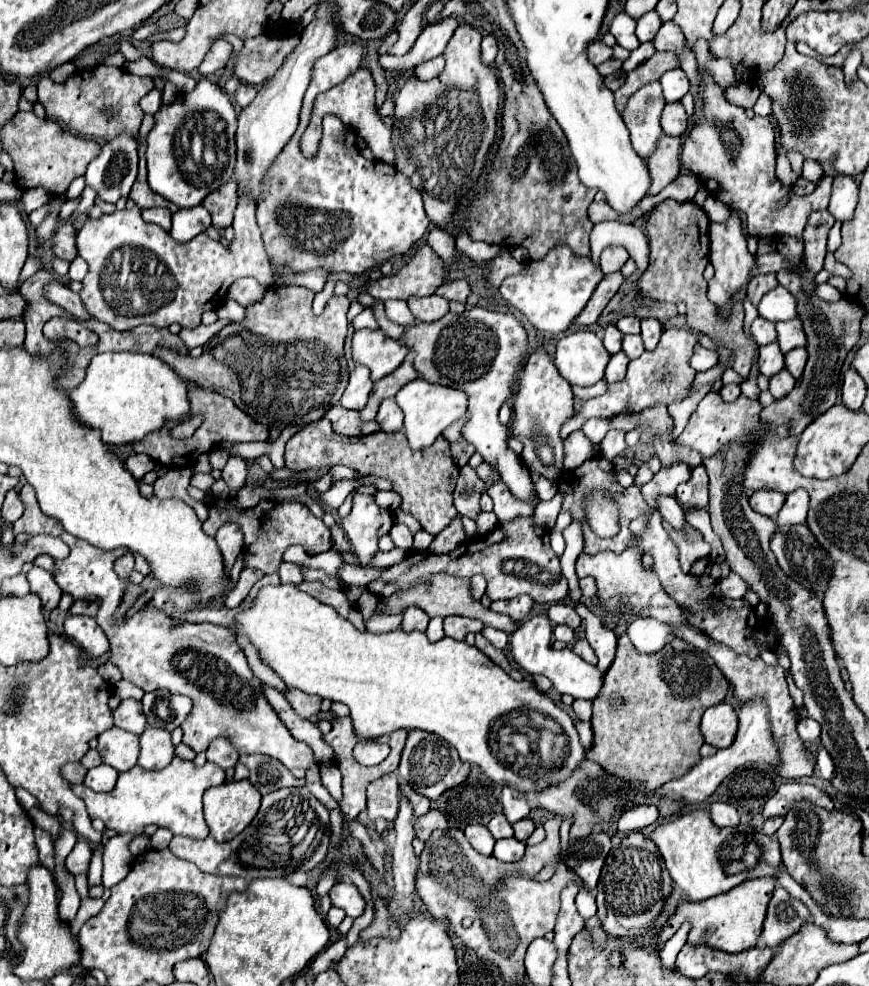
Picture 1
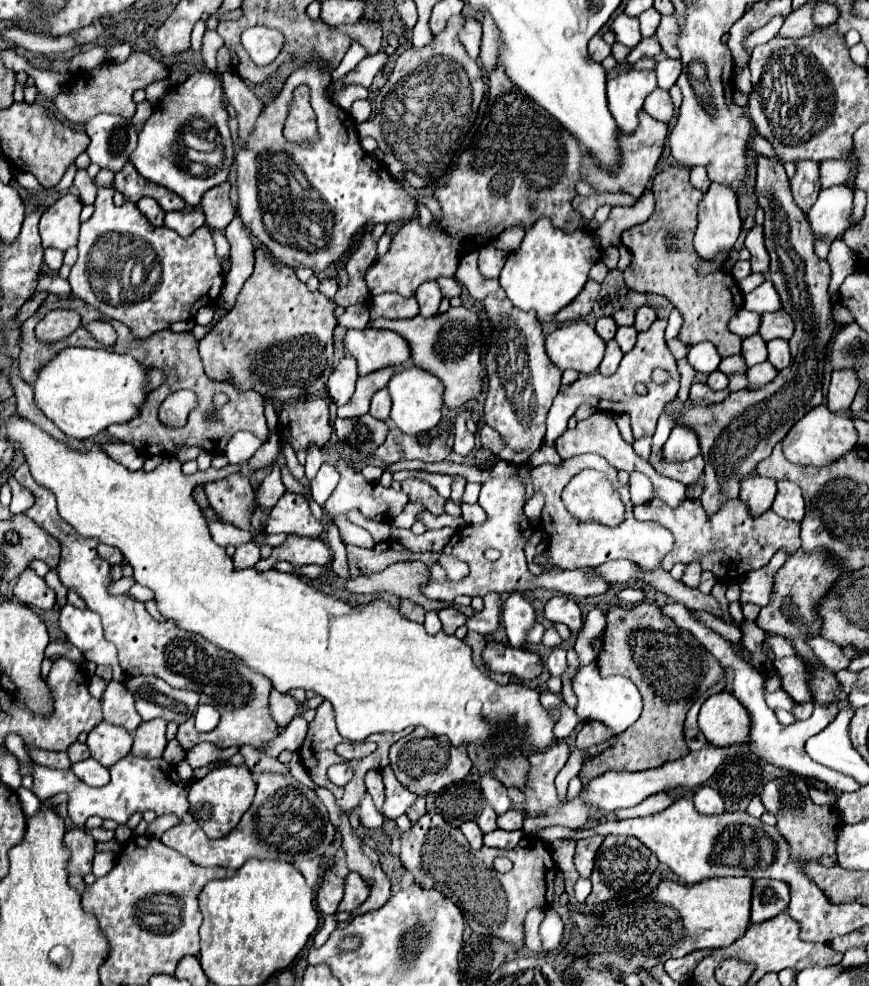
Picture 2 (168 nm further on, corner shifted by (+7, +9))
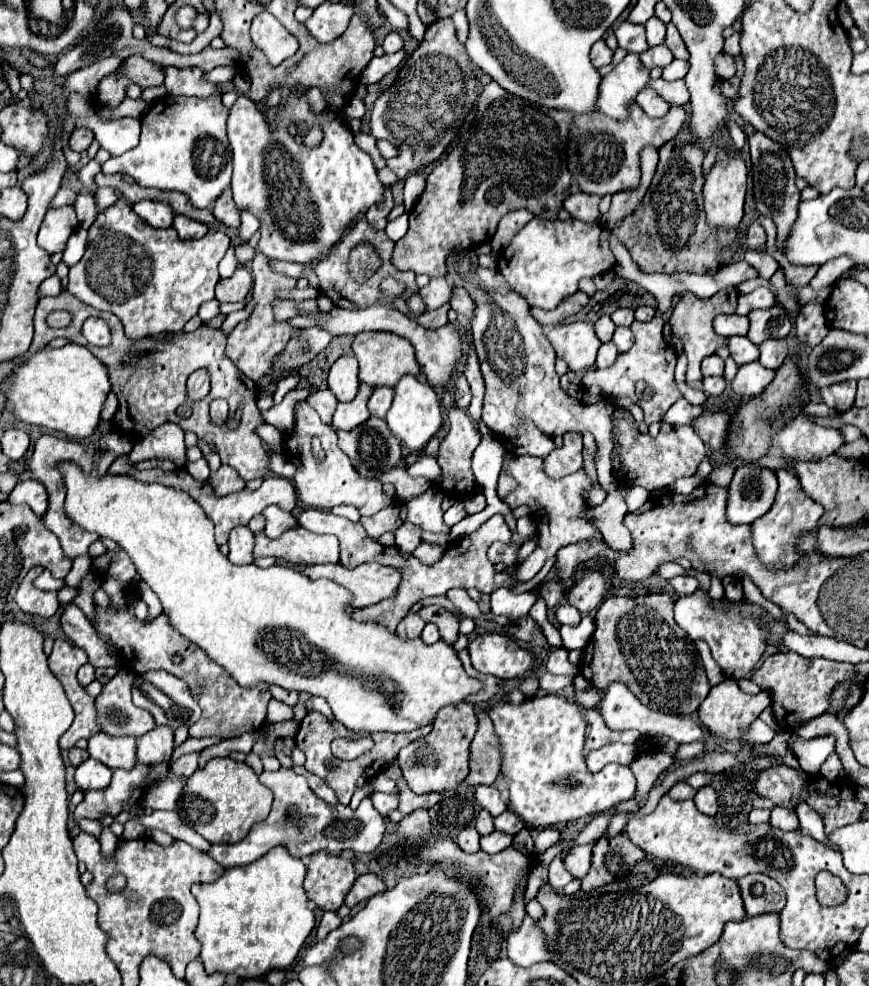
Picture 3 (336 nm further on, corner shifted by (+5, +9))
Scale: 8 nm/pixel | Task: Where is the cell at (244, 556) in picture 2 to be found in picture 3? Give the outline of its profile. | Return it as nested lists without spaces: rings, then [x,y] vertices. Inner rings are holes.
[[[248,527],[242,529],[234,529],[234,533],[230,533],[230,553],[228,559],[236,565],[248,565],[254,563],[254,535]]]

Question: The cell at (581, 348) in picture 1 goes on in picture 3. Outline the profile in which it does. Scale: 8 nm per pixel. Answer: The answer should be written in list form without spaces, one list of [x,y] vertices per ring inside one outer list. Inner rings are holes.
[[[576,321],[558,325],[548,333],[548,339],[558,359],[564,359],[572,371],[584,371],[594,367],[602,341],[594,333],[592,323]]]

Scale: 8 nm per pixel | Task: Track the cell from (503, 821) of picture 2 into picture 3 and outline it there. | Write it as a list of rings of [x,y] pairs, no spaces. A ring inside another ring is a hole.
[[[508,809],[508,811],[504,811],[502,815],[498,815],[498,817],[494,819],[494,827],[496,827],[498,831],[504,831],[504,833],[510,833],[510,835],[516,835],[518,831],[524,829],[524,823],[520,821],[520,817],[518,817],[516,813],[512,813],[512,811]]]

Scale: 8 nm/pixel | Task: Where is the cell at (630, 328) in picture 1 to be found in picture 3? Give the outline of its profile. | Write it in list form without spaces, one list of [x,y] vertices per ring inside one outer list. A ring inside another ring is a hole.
[[[618,309],[610,317],[612,317],[612,321],[616,325],[632,325],[632,321],[634,321],[634,309]]]

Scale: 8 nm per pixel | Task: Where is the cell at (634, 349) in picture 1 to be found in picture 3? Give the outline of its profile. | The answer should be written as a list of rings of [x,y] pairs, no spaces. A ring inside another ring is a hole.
[[[616,327],[616,333],[612,337],[612,341],[616,343],[618,351],[628,351],[632,345],[634,345],[634,335],[630,331],[630,327]]]

